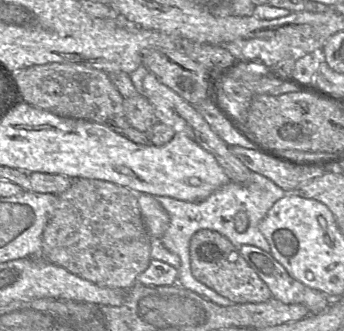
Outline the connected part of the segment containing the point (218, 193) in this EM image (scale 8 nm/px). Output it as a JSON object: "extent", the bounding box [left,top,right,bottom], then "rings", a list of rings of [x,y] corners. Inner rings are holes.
{"extent":[154,171,286,306],"rings":[[[253,171],[250,173],[250,183],[248,185],[241,185],[230,181],[200,202],[188,202],[169,196],[154,196],[165,208],[170,217],[169,226],[161,237],[161,241],[168,250],[177,254],[180,258],[178,280],[177,283],[173,285],[180,285],[192,290],[220,306],[234,305],[235,303],[233,301],[221,296],[193,276],[189,254],[190,240],[197,231],[209,229],[217,231],[227,237],[238,249],[242,245],[248,244],[270,253],[270,245],[259,230],[259,223],[266,216],[274,203],[284,196],[286,196],[286,191],[270,179]],[[241,211],[245,212],[248,217],[248,228],[244,233],[239,233],[235,229],[235,216]]]}

